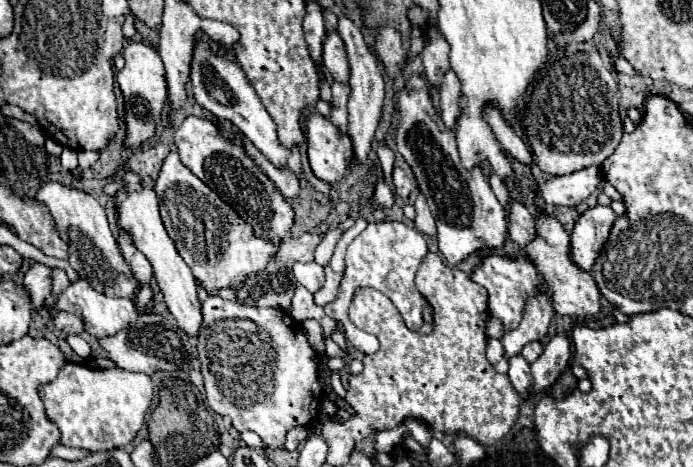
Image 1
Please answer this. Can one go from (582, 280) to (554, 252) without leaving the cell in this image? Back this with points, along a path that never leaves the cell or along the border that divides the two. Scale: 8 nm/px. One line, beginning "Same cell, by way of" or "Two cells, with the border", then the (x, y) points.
Same cell, by way of (562, 273)

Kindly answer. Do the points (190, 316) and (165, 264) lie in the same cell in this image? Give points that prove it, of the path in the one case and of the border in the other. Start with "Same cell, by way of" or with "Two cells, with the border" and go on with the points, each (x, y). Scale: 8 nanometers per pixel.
Same cell, by way of (176, 290)

